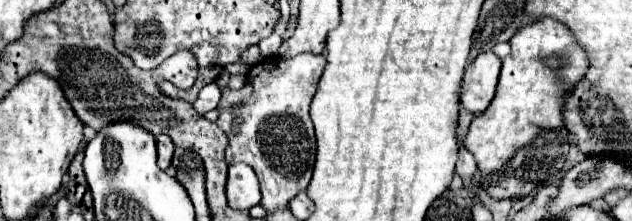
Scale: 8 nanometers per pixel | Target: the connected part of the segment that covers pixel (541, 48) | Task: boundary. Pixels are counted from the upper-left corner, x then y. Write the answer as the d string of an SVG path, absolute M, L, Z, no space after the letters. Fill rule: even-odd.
M544 16L532 24L526 24L510 38L512 52L502 60L502 72L496 96L488 110L480 116L474 116L470 130L464 138L464 146L474 154L480 170L480 186L492 198L512 198L512 196L526 196L536 192L538 186L550 182L566 162L568 156L568 130L564 126L564 104L570 96L570 90L586 76L590 68L586 52L580 50L578 40L572 36L570 28L550 16ZM548 58L560 58L560 68L550 68L546 62Z

